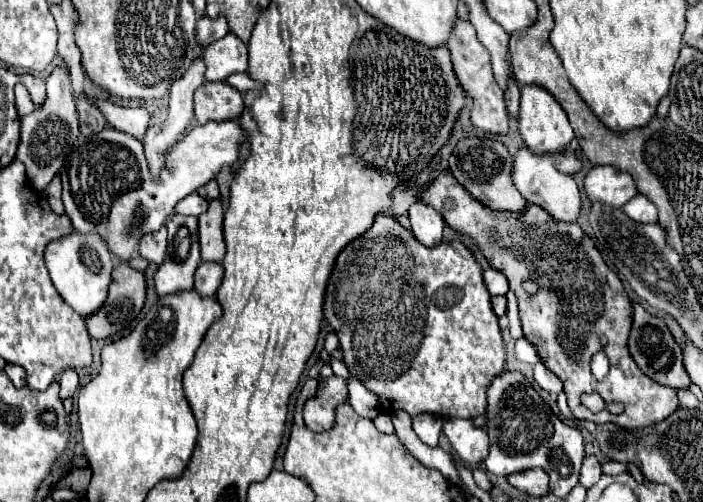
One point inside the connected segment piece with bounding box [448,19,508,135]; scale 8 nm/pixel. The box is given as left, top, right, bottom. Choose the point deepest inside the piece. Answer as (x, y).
(471, 59)

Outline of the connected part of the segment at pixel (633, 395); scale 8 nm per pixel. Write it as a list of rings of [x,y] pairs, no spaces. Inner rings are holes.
[[[442,173],[434,179],[422,193],[422,203],[432,205],[452,229],[468,233],[490,265],[504,271],[510,289],[518,297],[524,337],[536,347],[542,363],[564,383],[564,393],[576,419],[594,423],[610,421],[626,429],[642,429],[644,425],[664,421],[676,411],[676,391],[652,381],[632,361],[628,353],[632,301],[618,275],[606,267],[592,239],[578,225],[554,221],[536,205],[528,205],[524,213],[492,211],[476,201],[450,173]],[[528,277],[536,279],[542,287],[536,295],[526,293],[522,287]],[[598,333],[608,337],[610,359],[610,373],[602,381],[594,381],[590,375],[590,355],[596,349],[604,349],[598,341]],[[580,391],[594,391],[604,403],[622,401],[626,409],[622,415],[612,415],[606,409],[592,413],[582,405]]]

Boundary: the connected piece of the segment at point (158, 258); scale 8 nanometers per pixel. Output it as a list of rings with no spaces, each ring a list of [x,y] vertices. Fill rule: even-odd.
[[[162,227],[156,233],[144,235],[140,239],[140,255],[152,263],[162,263],[164,261],[164,253],[166,253],[166,229]]]

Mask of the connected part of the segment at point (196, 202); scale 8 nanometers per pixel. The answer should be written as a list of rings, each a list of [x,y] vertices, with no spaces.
[[[190,193],[188,197],[184,197],[178,205],[176,205],[176,213],[182,213],[182,215],[200,215],[208,209],[208,199],[200,197],[198,193]]]

